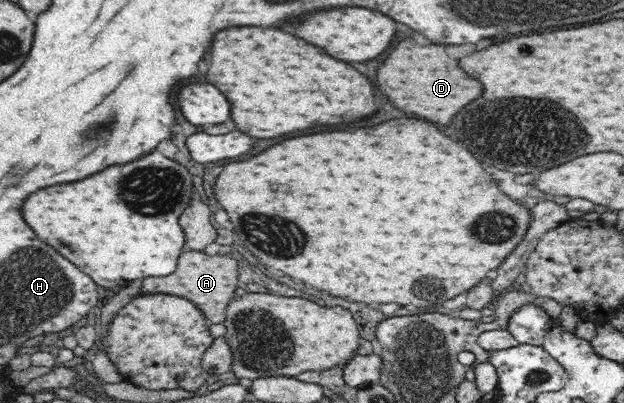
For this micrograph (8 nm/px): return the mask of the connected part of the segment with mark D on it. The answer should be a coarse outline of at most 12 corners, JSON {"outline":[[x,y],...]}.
{"outline":[[404,39],[376,69],[394,107],[448,125],[482,85]]}

